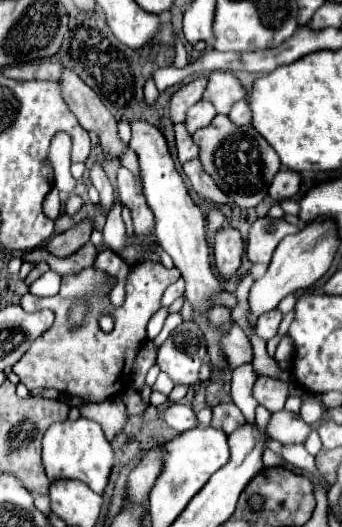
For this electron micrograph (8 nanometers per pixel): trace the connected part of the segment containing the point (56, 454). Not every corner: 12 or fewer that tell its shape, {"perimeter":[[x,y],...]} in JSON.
{"perimeter":[[56,422],[42,440],[50,480],[102,494],[114,452],[100,424]]}

